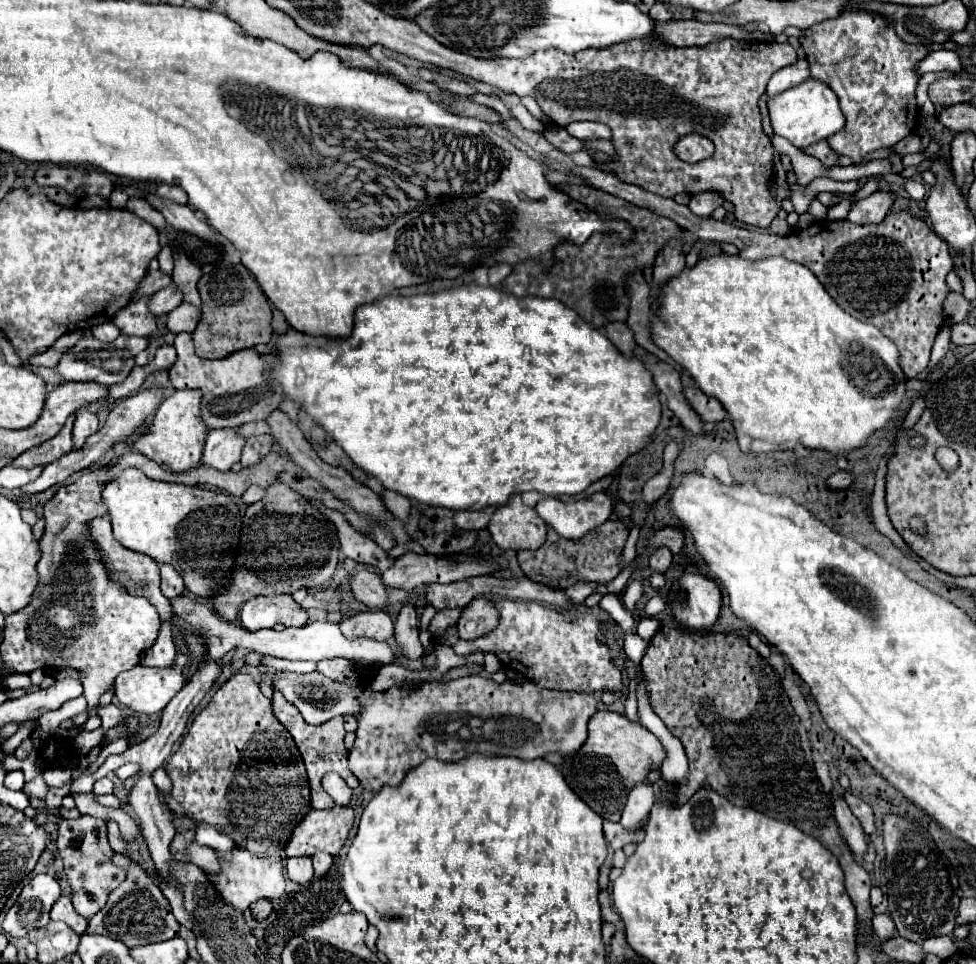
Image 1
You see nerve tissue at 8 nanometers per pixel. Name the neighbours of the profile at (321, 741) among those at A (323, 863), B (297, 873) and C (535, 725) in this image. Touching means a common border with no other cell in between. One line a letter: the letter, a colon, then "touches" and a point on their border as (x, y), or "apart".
A: apart
B: apart
C: touches (301, 713)

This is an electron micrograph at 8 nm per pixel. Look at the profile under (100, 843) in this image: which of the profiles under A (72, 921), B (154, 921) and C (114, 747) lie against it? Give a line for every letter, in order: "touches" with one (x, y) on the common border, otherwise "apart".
A: touches (77, 911)
B: touches (109, 894)
C: apart

